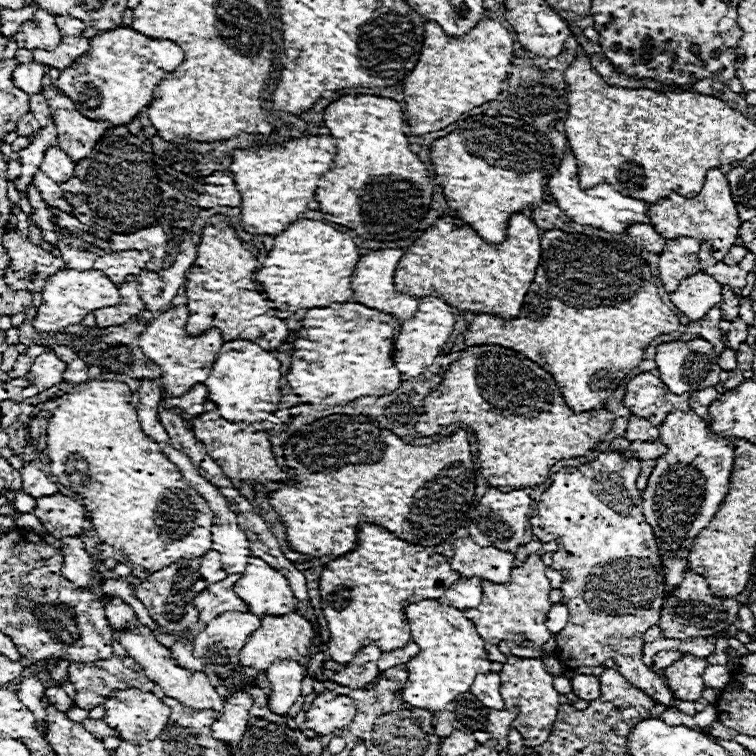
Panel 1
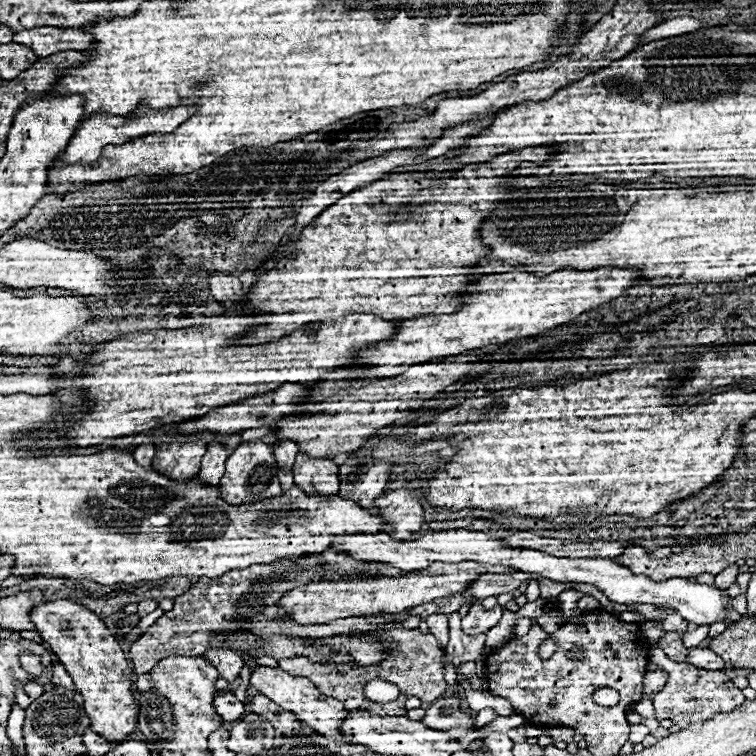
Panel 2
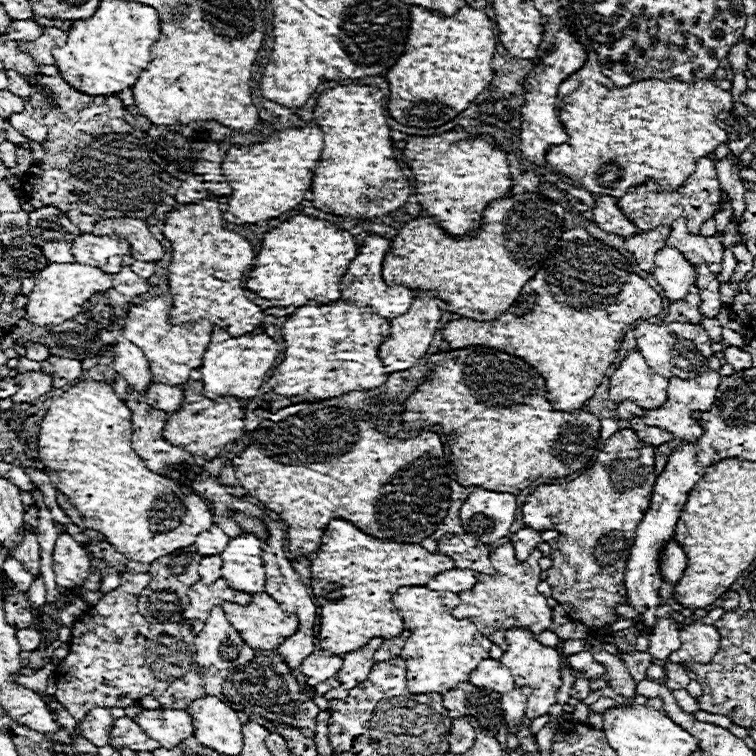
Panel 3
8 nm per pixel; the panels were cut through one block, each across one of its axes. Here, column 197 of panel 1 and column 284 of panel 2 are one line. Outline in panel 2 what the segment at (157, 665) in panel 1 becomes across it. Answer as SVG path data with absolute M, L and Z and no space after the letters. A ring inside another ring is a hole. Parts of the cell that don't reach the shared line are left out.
M258 666L252 672L250 684L264 694L266 698L270 698L272 702L276 702L278 706L282 706L284 710L290 710L296 714L298 720L302 720L306 726L310 726L312 730L316 730L318 734L330 738L330 740L344 740L344 736L340 734L340 726L342 720L346 718L346 710L342 706L342 702L322 696L318 692L318 688L308 680L308 678L300 678L300 676L290 676L288 672L280 670L280 668L268 668L268 666Z

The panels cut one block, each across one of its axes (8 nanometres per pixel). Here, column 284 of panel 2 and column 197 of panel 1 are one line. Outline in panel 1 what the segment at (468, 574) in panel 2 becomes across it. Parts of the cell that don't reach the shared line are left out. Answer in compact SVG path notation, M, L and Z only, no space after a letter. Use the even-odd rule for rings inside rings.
M226 576L220 584L208 584L202 592L198 592L192 600L192 604L198 608L198 616L202 622L210 622L212 618L220 616L226 610L238 610L248 612L248 604L240 600L234 592L234 582L238 576Z

